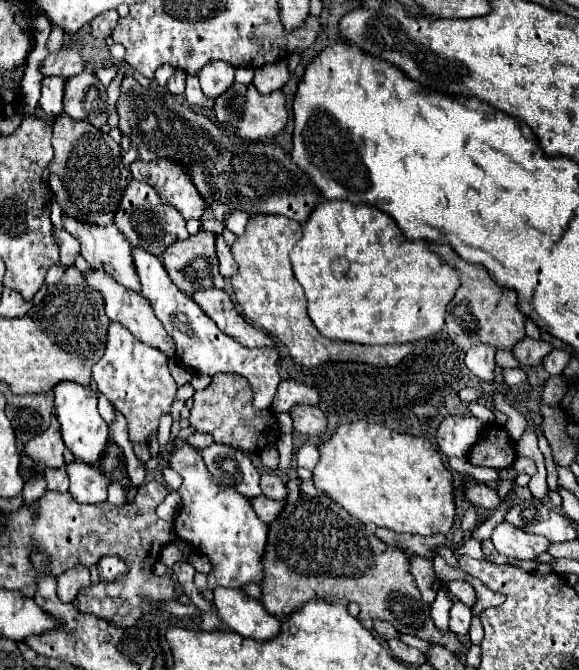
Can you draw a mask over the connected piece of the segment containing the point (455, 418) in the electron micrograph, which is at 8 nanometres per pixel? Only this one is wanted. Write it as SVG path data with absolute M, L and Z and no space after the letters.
M448 415L438 427L438 447L448 457L466 457L470 447L480 439L484 423L472 415Z

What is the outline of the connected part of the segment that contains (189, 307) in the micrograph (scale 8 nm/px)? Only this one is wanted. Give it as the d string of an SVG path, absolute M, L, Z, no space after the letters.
M132 249L132 257L134 257L134 265L136 271L140 275L140 283L142 283L142 295L150 301L156 317L160 319L160 323L164 325L166 333L174 339L176 343L176 357L190 369L194 369L196 373L204 373L204 375L218 375L218 373L236 373L236 375L244 375L252 389L254 389L254 407L258 409L268 409L274 401L276 395L276 387L282 381L280 373L278 373L278 351L274 347L268 349L246 349L244 345L240 345L236 339L232 339L230 335L224 335L216 323L190 299L186 297L168 277L162 261L158 257L154 257L148 251L142 249Z

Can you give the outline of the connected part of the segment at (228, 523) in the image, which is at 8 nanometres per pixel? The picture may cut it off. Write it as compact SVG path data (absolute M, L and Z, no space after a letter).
M190 445L176 447L170 465L184 477L178 493L182 495L184 513L178 515L174 531L180 539L202 551L210 563L212 573L208 573L208 589L216 587L232 587L242 589L248 583L260 583L264 579L262 557L264 543L268 541L268 525L258 519L250 501L232 491L232 487L224 487L204 465L198 451Z

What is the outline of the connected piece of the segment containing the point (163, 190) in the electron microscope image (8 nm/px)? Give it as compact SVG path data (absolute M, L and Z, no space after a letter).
M136 159L130 163L130 171L136 181L154 187L160 199L176 207L182 217L198 219L204 215L206 203L200 199L196 187L192 187L192 177L180 163L172 163L172 159L154 159L152 163Z

